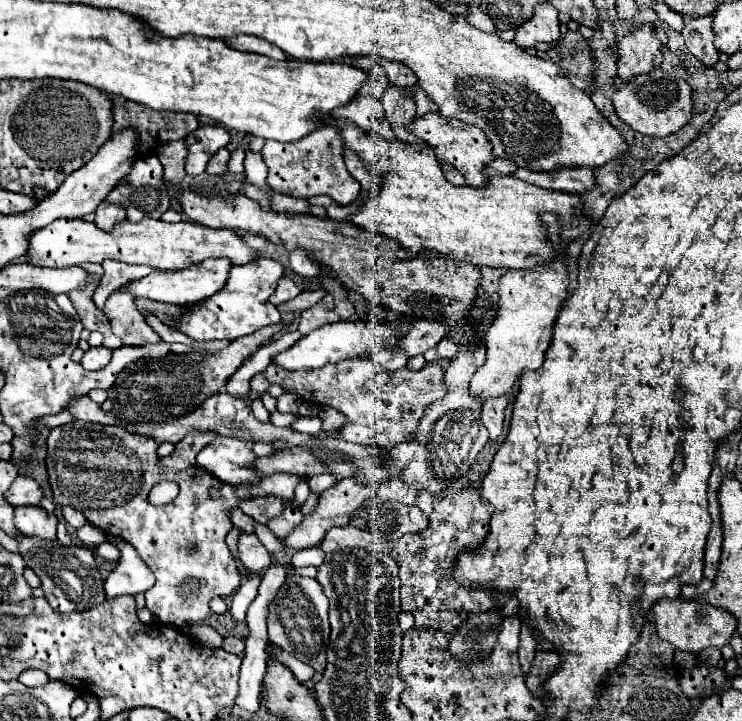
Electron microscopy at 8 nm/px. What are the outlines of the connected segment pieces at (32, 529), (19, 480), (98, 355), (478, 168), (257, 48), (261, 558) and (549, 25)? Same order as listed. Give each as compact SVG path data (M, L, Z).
M16 507L14 511L16 529L22 535L36 535L42 539L56 539L58 517L50 515L42 507Z
M24 475L16 477L12 487L8 489L8 495L4 495L4 499L8 499L8 503L12 505L40 505L42 497L44 497L42 487L34 479Z
M90 347L84 353L80 365L84 369L88 369L88 371L98 371L98 369L104 369L108 365L110 357L112 357L112 351L110 349L106 349L106 347Z
M426 113L422 117L416 115L414 121L408 123L408 129L412 129L412 133L418 139L422 139L426 145L432 147L434 155L438 157L438 161L446 161L452 167L456 167L464 175L468 185L482 187L488 181L484 169L494 159L494 153L492 153L492 145L488 143L486 135L478 127L466 125L466 123L456 121L456 119L446 119L440 113Z
M238 35L238 37L232 37L232 39L226 39L226 43L234 49L240 49L240 51L246 51L246 53L260 53L260 55L272 57L276 61L284 61L288 57L278 47L272 47L272 43L268 43L264 39L248 37L248 35Z
M240 533L238 551L240 551L238 553L240 561L252 573L264 573L270 567L270 553L254 533Z
M538 3L532 19L516 29L516 45L522 49L534 47L536 43L552 43L560 37L558 11L550 3Z

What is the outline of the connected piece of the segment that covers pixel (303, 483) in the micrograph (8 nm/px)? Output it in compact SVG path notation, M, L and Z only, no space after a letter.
M302 477L300 479L300 483L298 483L295 489L294 493L295 499L300 505L303 505L307 500L309 494L310 494L310 487L308 484L308 479L306 477Z

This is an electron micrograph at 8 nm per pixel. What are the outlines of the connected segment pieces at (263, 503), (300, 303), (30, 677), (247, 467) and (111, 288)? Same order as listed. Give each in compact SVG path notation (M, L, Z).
M266 495L266 497L252 497L246 499L244 503L240 503L240 509L252 517L256 523L268 523L272 517L280 515L280 511L284 509L284 501L276 495Z
M322 289L316 291L303 291L295 298L290 299L288 302L280 304L277 309L282 312L292 311L297 312L312 307L315 303L324 297Z
M28 669L28 671L24 671L24 673L18 677L18 681L20 681L20 683L24 683L24 685L28 685L28 687L38 687L38 685L48 683L50 679L48 679L48 677L44 677L44 671Z
M218 437L198 453L196 464L224 483L258 483L262 477L253 468L258 458L252 451L253 443L236 437Z
M104 261L104 274L99 285L94 291L93 301L96 306L103 310L109 296L122 285L126 285L132 279L142 279L144 275L150 275L154 269L144 265L128 265L120 261Z

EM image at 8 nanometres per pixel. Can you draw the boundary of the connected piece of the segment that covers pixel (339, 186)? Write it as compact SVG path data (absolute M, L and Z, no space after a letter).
M320 129L308 135L304 141L296 141L296 143L266 141L262 149L262 157L264 157L264 163L268 165L268 185L280 193L302 197L302 199L308 199L312 195L328 195L338 205L350 205L358 197L360 185L348 173L342 153L334 151L334 147L330 145L326 137L328 133L330 131Z

